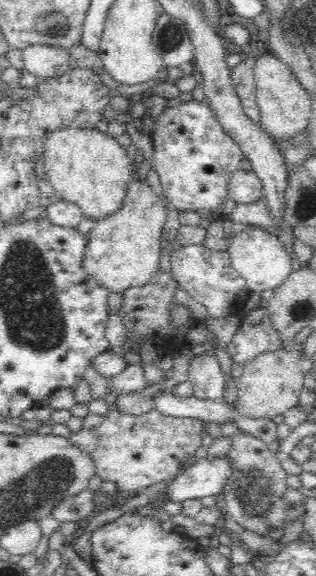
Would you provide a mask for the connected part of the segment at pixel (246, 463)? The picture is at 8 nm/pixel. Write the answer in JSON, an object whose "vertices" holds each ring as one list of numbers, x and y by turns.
{"vertices":[[240,433,231,436,231,449,225,455,232,461,232,476,224,486,223,495,226,502,225,514,232,516,243,529,259,536,269,534,273,530,284,527,287,508,290,507,282,497,288,486,286,473,280,464,279,457,262,440,248,434]]}

